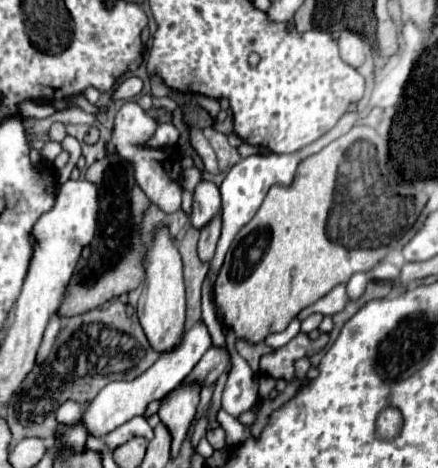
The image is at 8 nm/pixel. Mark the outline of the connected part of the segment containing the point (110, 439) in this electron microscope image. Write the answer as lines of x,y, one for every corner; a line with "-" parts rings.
135,416
133,420
125,422
123,426
119,426
117,430
109,432
105,436
105,444
109,446
109,450
115,450
117,446
125,444
127,440
131,440
133,436
141,436
145,440
153,440
153,428
147,424
147,420
143,416

